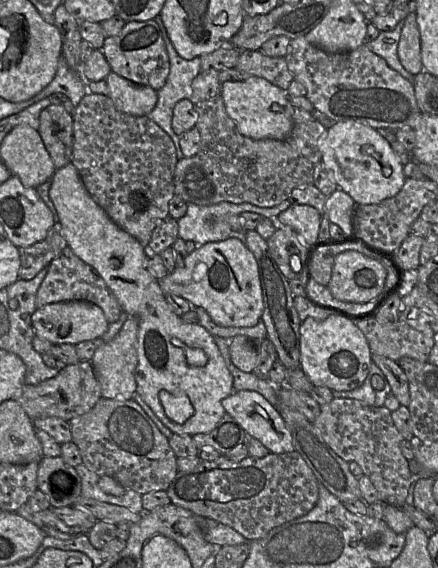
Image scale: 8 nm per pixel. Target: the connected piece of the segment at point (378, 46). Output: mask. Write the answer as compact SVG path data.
M404 20L400 21L396 27L390 31L380 31L378 37L374 40L366 41L366 45L372 52L384 58L392 69L396 70L413 84L415 75L409 73L402 66L397 53L403 25Z

